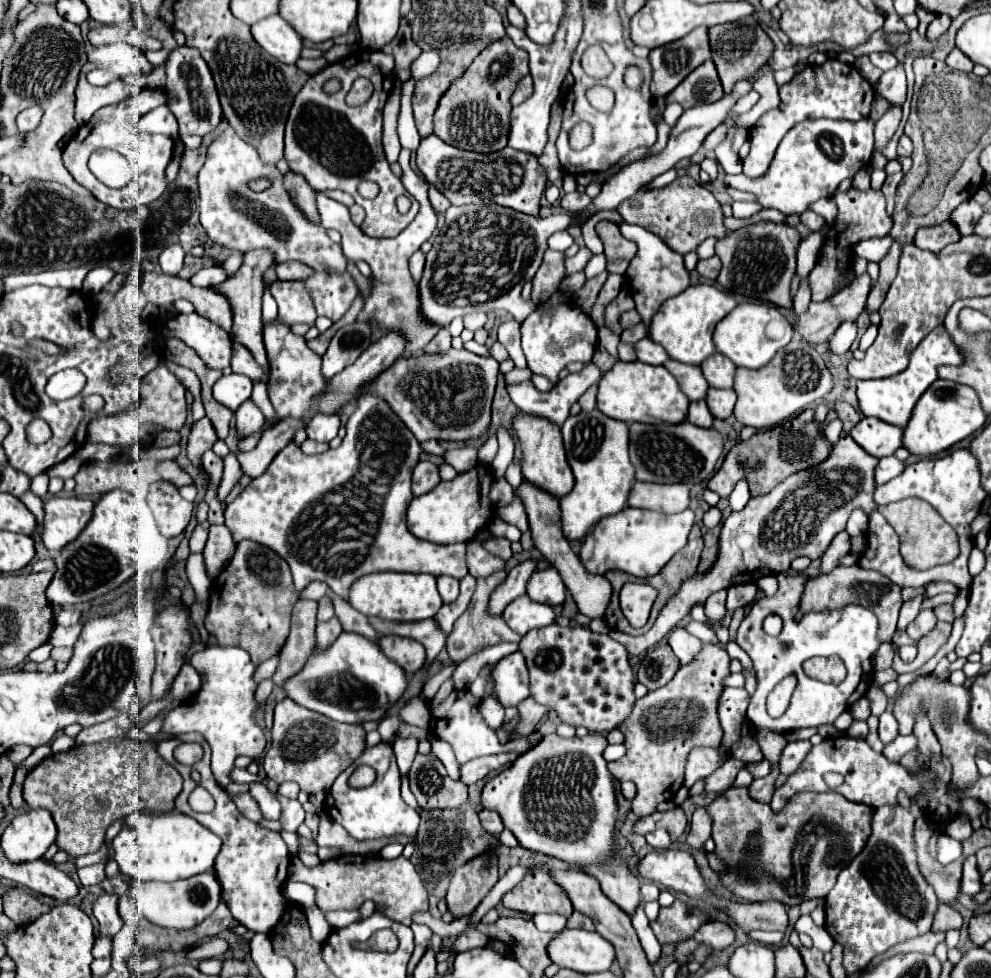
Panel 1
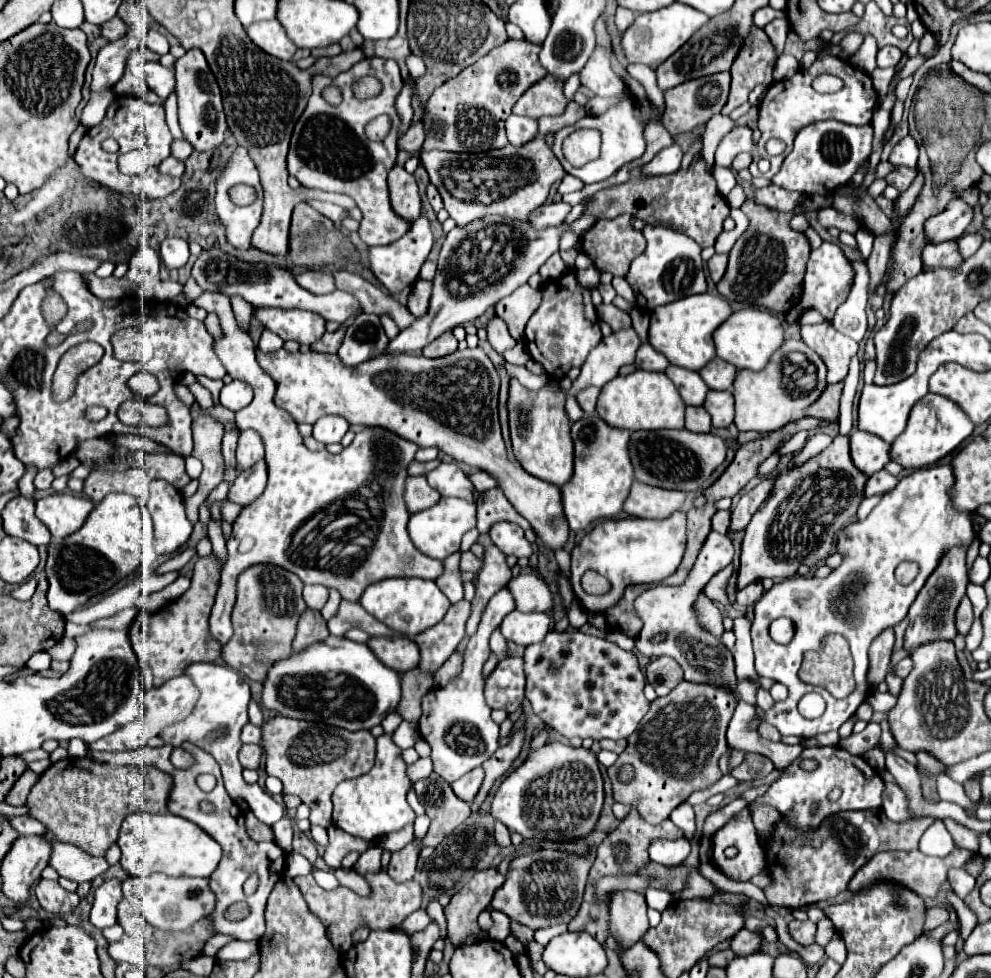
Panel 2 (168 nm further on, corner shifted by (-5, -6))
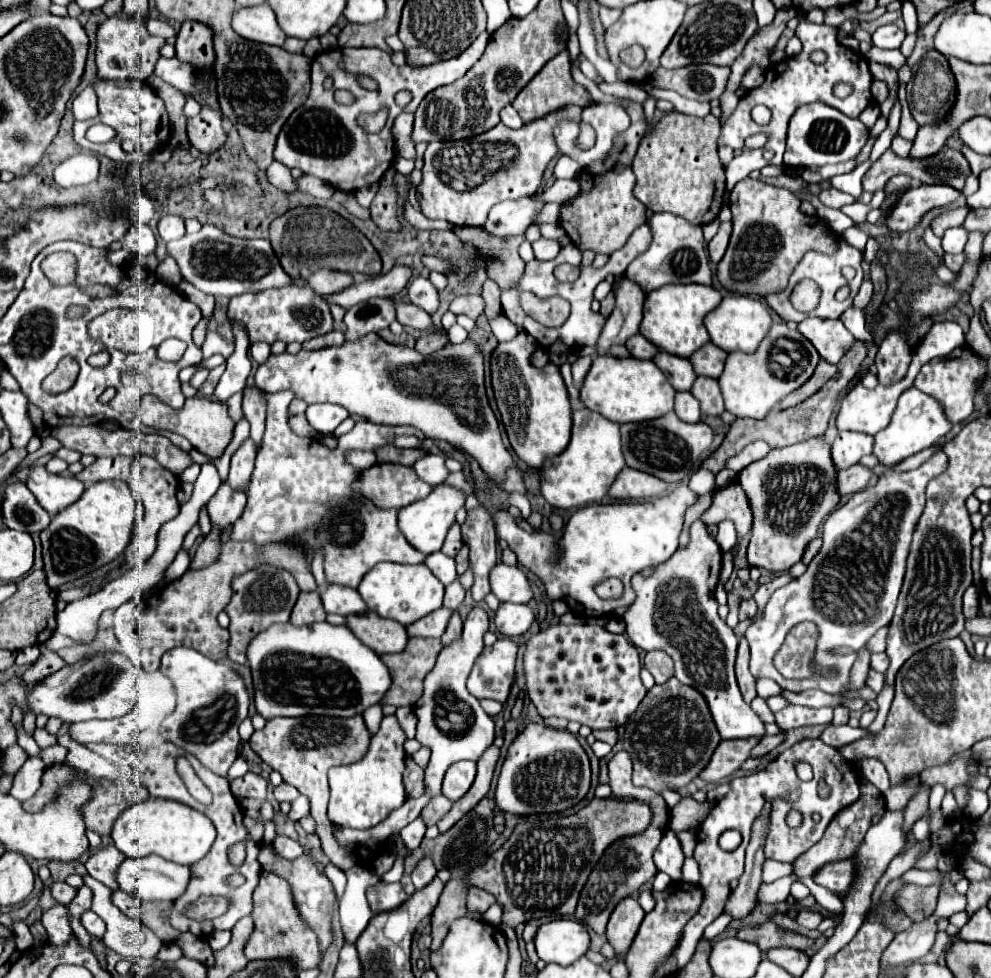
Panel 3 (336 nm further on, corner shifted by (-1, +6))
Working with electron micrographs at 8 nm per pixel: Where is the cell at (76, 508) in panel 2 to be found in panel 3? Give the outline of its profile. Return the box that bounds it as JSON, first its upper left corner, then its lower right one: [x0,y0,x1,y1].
[26,465,84,517]

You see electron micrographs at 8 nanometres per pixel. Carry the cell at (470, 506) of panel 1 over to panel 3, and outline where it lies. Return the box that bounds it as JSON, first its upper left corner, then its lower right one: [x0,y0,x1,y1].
[398,485,464,555]

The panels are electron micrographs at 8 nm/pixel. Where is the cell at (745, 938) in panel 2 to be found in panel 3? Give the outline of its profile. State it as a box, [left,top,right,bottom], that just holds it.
[736,921,814,953]

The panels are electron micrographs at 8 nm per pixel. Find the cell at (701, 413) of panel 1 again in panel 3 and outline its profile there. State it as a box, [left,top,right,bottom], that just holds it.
[674,393,700,423]

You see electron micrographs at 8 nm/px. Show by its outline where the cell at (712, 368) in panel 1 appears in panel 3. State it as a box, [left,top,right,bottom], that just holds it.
[688,343,728,379]

